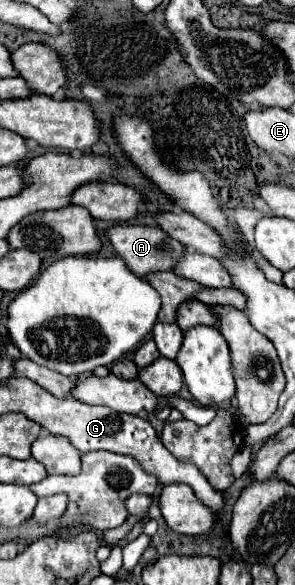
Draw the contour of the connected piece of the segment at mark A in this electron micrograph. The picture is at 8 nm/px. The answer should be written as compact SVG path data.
M113 225L105 231L107 239L111 241L115 253L127 263L127 267L137 275L137 277L145 277L151 271L171 271L175 267L175 263L179 261L179 257L183 257L185 247L171 239L163 229L159 227L141 227L141 225Z

